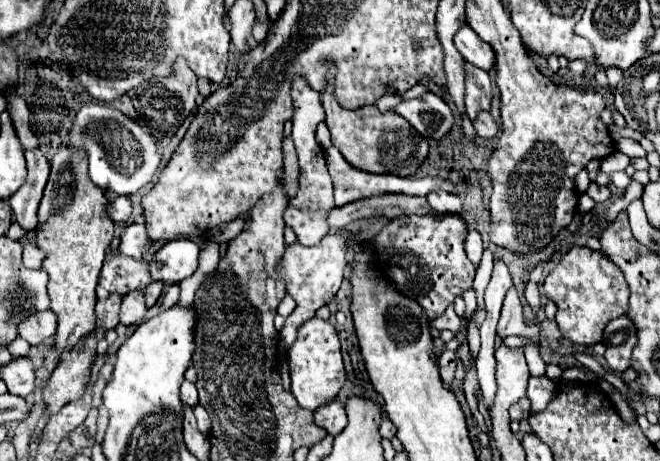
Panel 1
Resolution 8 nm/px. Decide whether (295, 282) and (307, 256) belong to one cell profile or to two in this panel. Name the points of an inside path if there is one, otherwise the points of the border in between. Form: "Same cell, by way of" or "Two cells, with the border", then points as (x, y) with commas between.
Same cell, by way of (295, 279)

